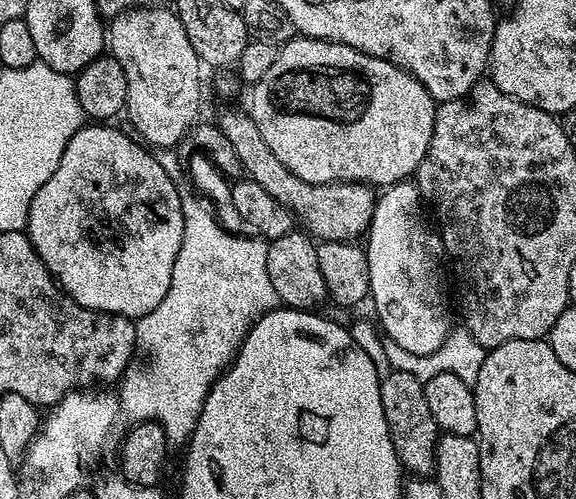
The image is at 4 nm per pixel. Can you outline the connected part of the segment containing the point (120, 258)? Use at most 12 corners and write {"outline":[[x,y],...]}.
{"outline":[[106,122],[72,134],[24,231],[67,296],[168,294],[183,196]]}

